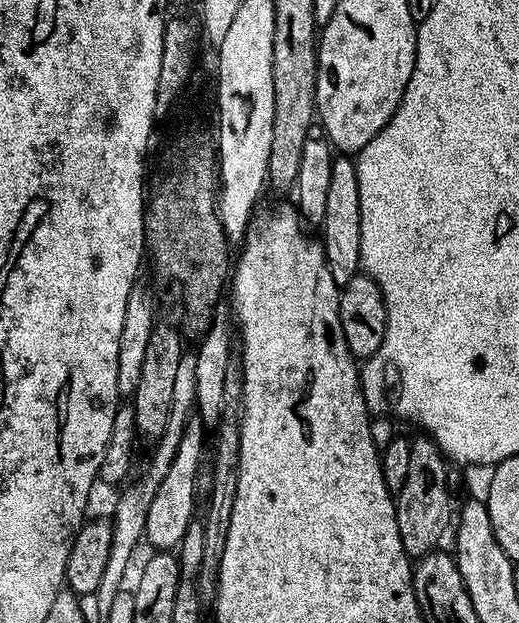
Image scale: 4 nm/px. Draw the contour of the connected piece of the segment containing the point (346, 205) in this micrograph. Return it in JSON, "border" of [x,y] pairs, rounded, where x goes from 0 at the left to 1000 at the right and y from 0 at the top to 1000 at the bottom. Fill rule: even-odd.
{"border":[[[651,249],[640,258],[640,283],[628,324],[628,345],[617,368],[624,414],[636,441],[649,459],[661,462],[692,437],[696,416],[696,329],[690,319],[690,287],[684,260],[667,249]]]}

